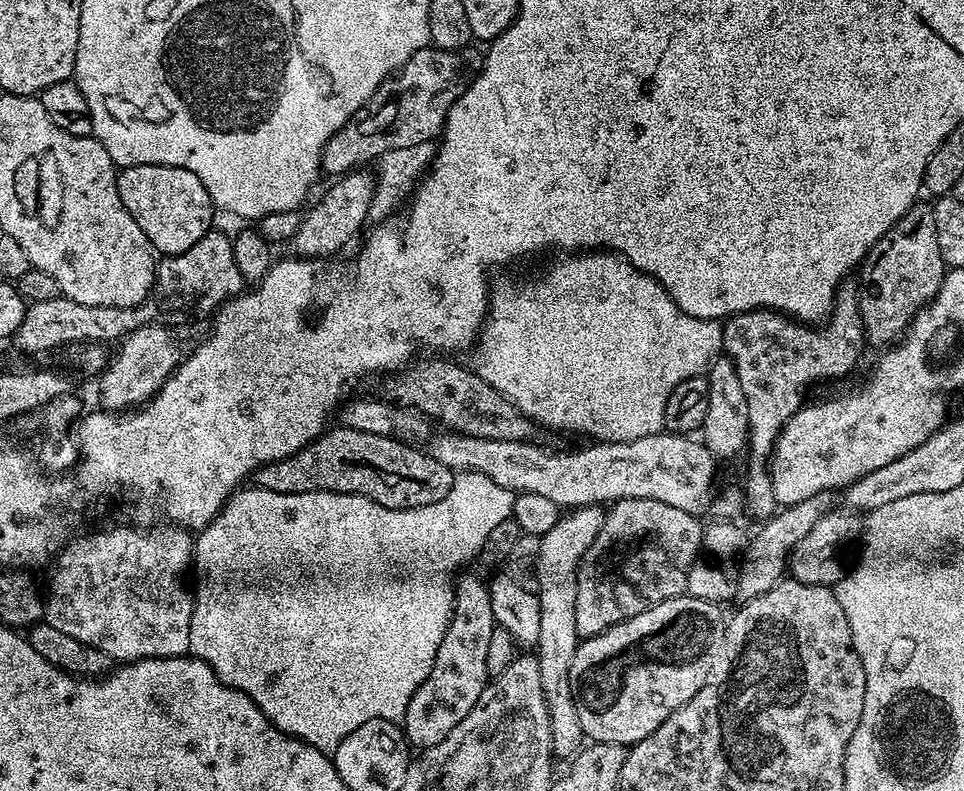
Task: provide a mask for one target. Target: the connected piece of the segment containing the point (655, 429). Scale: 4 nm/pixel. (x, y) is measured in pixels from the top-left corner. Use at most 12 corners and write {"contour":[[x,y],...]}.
{"contour":[[611,250],[491,289],[475,372],[540,426],[665,431],[723,327]]}

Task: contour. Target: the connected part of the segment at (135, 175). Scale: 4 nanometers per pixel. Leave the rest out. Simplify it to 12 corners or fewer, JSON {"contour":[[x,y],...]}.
{"contour":[[119,169],[122,206],[157,253],[182,254],[213,227],[198,174]]}

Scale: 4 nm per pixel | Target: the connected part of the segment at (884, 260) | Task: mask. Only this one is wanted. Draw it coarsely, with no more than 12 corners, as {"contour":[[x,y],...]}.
{"contour":[[931,203],[912,205],[858,269],[869,345],[891,346],[946,265]]}

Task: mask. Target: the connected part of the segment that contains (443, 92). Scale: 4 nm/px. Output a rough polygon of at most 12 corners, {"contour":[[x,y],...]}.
{"contour":[[481,53],[410,54],[328,139],[339,178],[443,133]]}

